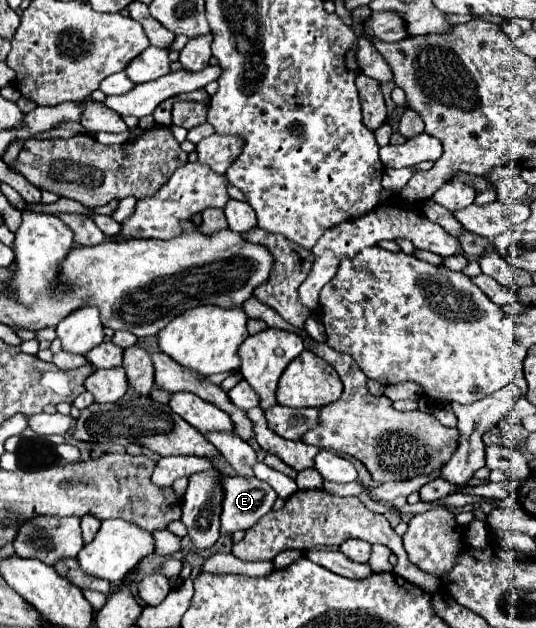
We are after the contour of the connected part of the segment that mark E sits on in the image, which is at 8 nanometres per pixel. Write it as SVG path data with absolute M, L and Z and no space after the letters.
M222 476L222 536L232 536L236 530L250 530L262 516L272 512L278 498L274 488L258 478Z

